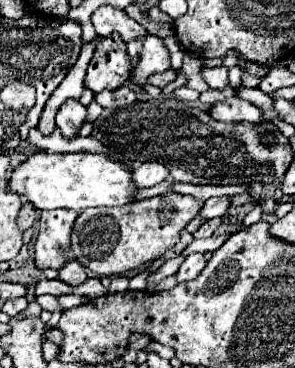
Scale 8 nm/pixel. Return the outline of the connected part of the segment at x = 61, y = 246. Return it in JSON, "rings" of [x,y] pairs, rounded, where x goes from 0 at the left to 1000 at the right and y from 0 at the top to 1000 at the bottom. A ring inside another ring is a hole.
{"rings":[[[139,573],[132,639],[119,655],[125,731],[207,731],[254,704],[234,677],[254,595],[254,573]]]}

